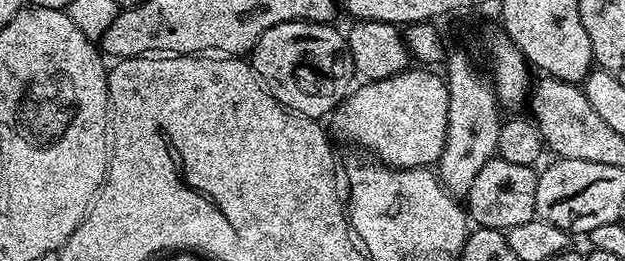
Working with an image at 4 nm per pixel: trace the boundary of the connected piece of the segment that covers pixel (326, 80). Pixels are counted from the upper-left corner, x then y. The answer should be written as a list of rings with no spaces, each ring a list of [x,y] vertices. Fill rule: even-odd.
[[[295,19],[289,23],[279,23],[262,33],[250,52],[250,62],[261,83],[268,92],[288,110],[317,121],[331,116],[336,106],[343,101],[353,86],[352,79],[356,75],[354,61],[350,57],[348,41],[343,30],[335,31],[335,26],[326,23],[305,23],[303,19]]]

